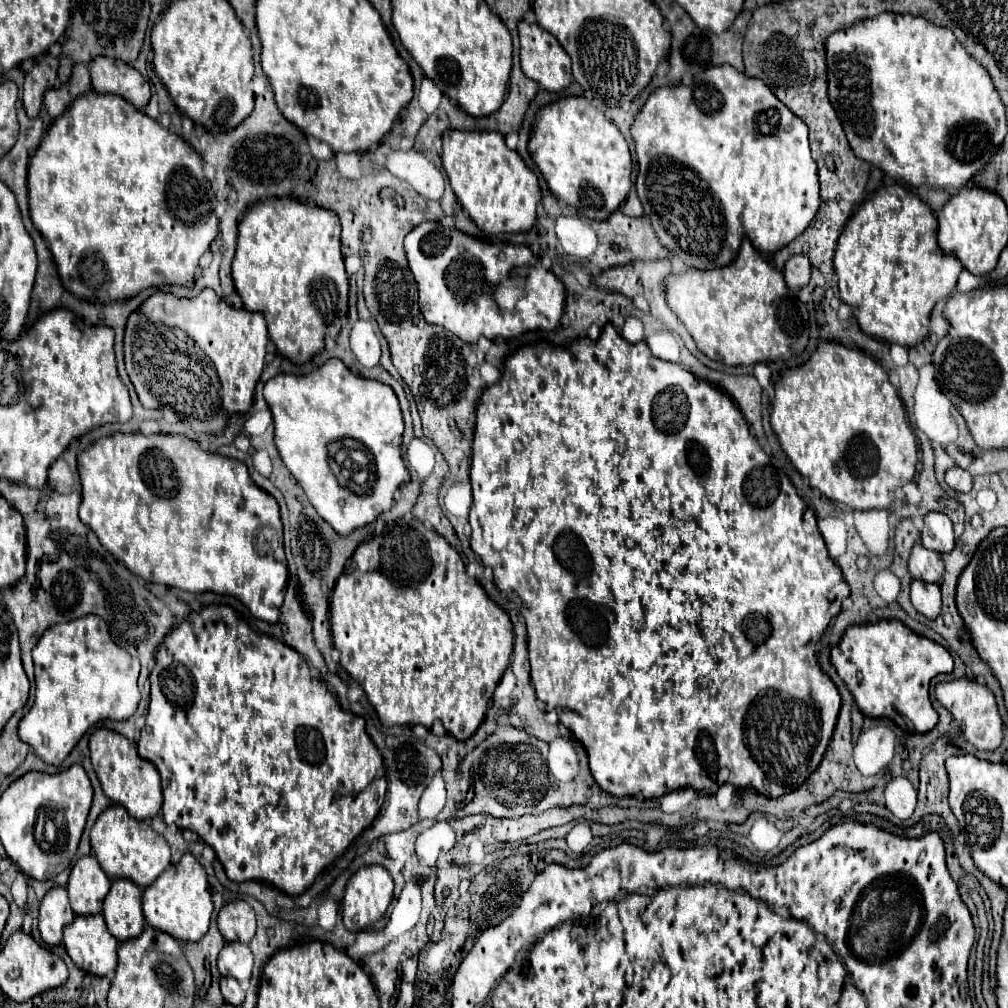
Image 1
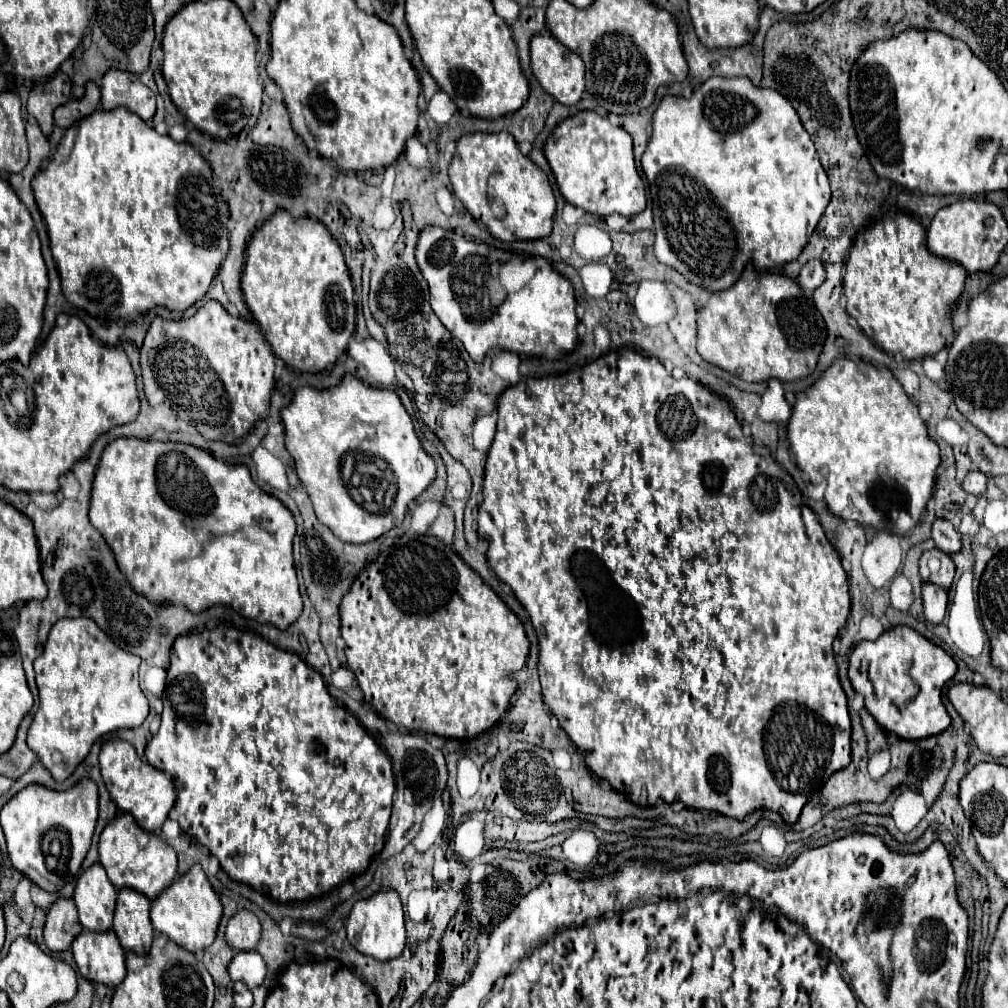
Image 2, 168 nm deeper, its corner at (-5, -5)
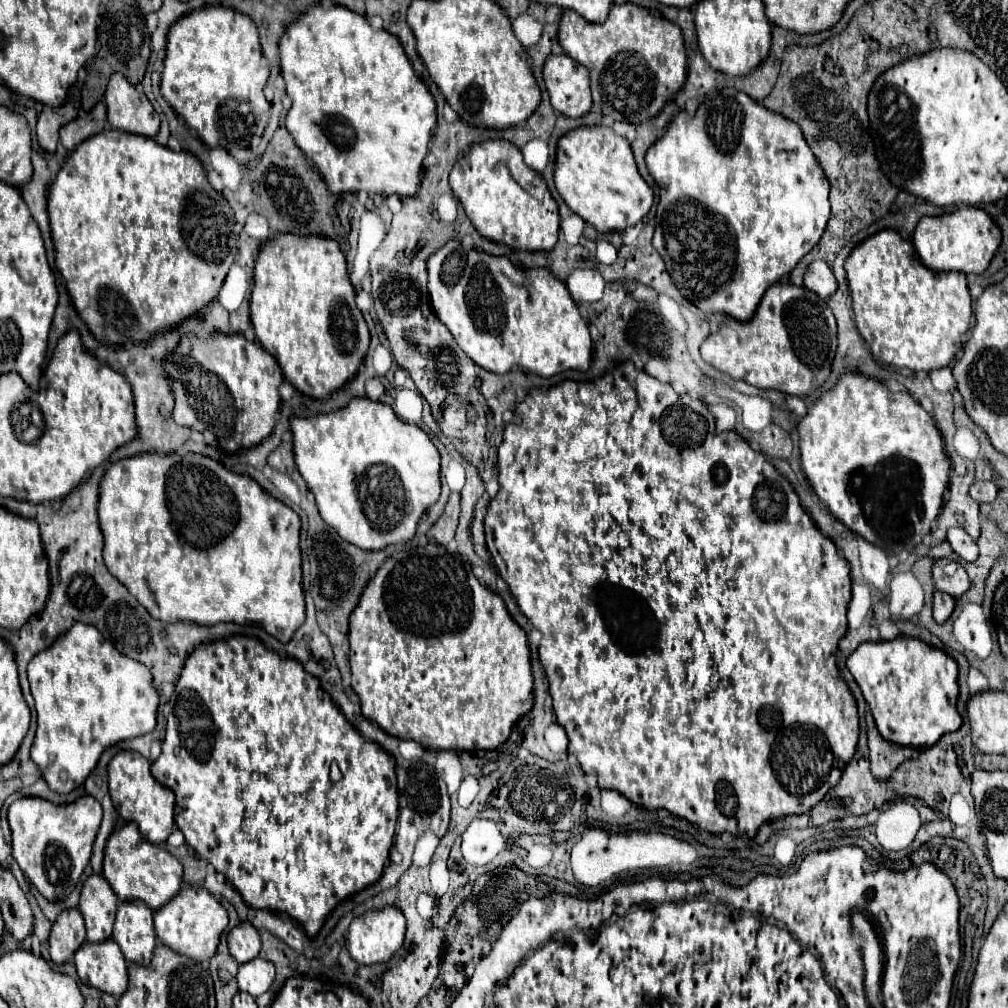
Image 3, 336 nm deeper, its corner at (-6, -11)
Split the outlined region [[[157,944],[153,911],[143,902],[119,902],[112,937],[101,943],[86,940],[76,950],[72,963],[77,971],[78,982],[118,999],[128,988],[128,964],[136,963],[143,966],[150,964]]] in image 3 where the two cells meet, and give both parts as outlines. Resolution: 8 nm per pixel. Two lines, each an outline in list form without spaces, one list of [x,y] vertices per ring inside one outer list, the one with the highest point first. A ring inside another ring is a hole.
[[[119,902],[111,938],[120,946],[128,964],[136,963],[143,966],[150,964],[158,944],[153,923],[153,911],[143,902]]]
[[[114,939],[101,943],[86,940],[76,950],[73,962],[78,982],[108,993],[117,999],[126,992],[129,984],[128,962]]]

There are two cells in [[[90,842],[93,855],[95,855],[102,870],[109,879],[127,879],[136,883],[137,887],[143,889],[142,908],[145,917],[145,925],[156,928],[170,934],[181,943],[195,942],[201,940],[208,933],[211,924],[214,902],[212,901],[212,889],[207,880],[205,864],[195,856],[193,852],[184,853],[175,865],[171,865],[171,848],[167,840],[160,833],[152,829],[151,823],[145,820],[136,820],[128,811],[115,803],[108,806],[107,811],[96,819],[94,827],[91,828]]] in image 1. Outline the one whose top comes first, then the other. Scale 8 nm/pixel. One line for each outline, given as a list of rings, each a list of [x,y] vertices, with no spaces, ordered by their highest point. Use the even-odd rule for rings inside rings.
[[[112,802],[91,829],[93,855],[111,880],[132,880],[137,887],[146,889],[171,865],[171,848],[164,836],[153,830],[149,821],[136,820],[123,806]]]
[[[193,852],[184,853],[175,865],[170,865],[153,884],[143,889],[142,908],[145,925],[170,934],[181,943],[201,940],[208,933],[214,902],[212,889],[207,880],[205,864]]]

